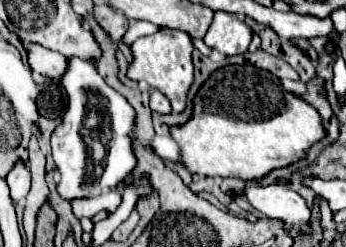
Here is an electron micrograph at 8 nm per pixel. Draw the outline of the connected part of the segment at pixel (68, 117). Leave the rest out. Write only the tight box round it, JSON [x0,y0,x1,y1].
[51,57,137,201]

